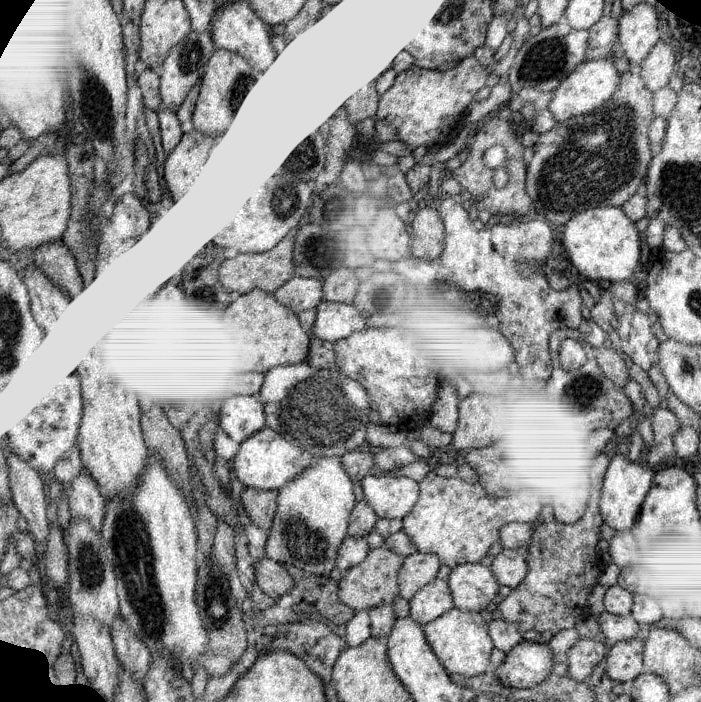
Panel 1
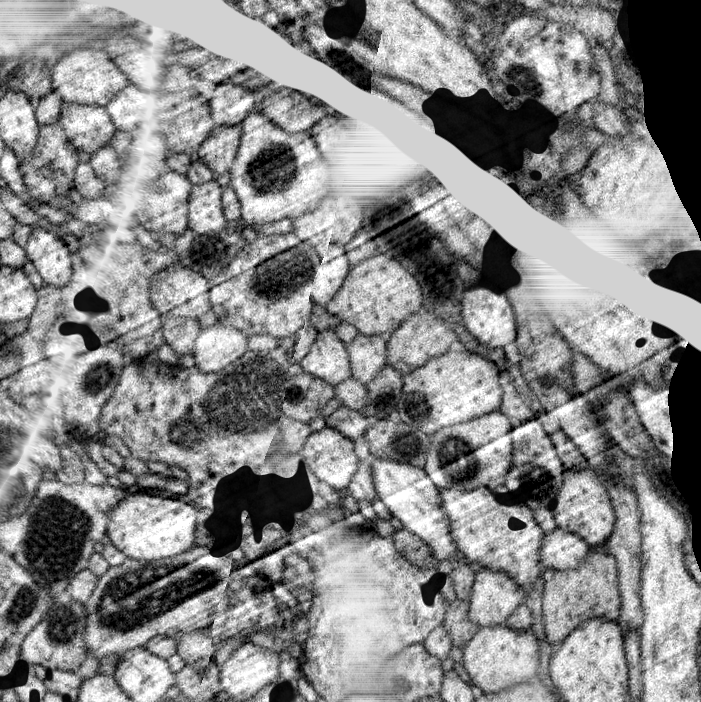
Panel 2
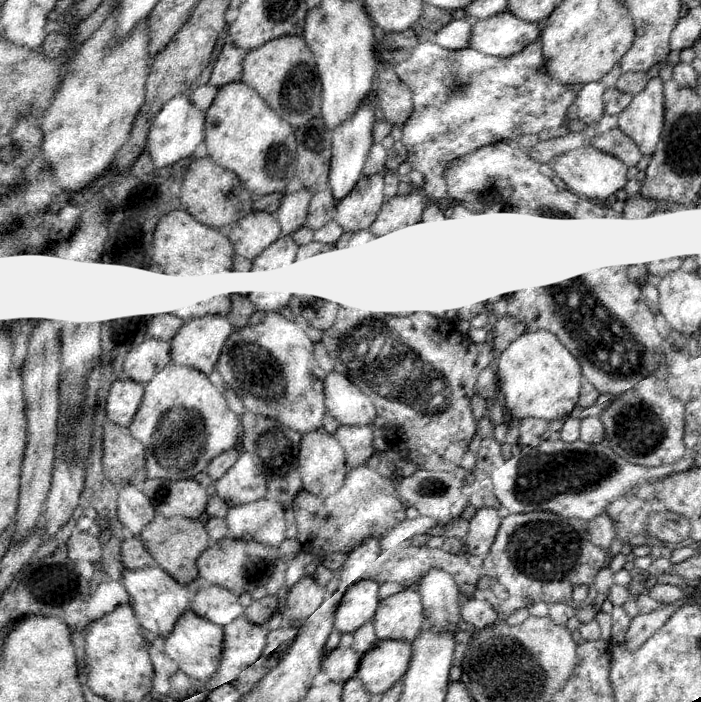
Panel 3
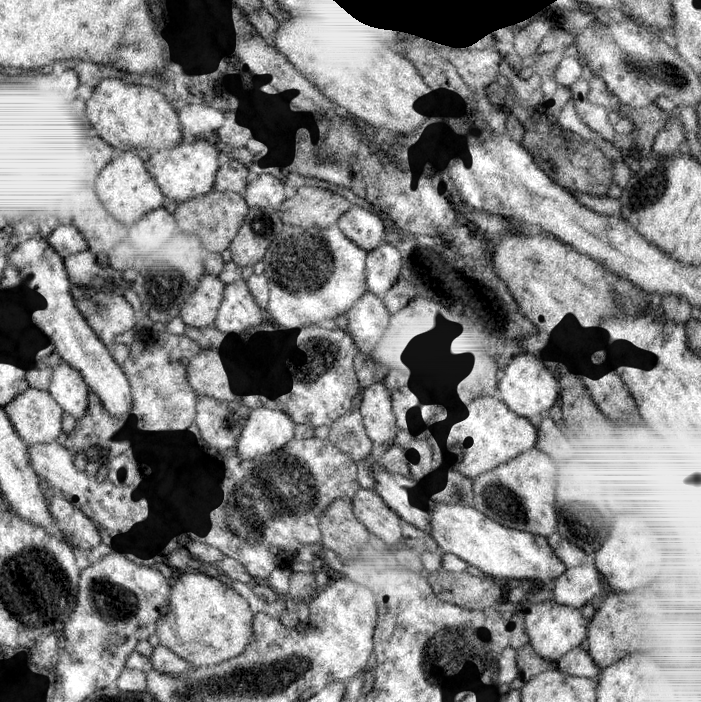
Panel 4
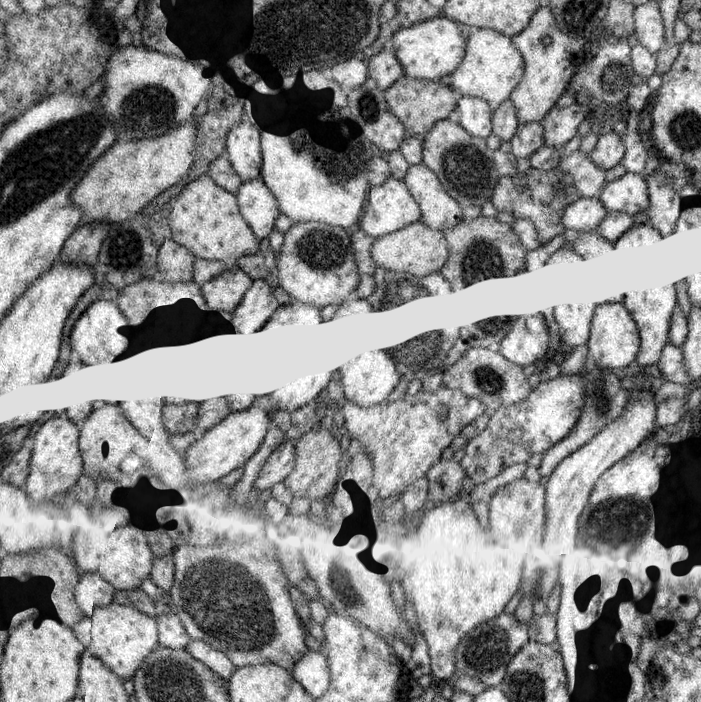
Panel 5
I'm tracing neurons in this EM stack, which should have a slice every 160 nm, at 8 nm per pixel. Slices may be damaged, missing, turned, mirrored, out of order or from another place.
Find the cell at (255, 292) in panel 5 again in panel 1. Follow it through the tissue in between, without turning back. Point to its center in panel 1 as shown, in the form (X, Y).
(335, 321)

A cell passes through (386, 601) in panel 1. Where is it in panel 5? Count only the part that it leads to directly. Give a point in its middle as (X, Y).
(419, 105)

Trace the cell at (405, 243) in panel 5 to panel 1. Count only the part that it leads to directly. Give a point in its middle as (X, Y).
(483, 419)

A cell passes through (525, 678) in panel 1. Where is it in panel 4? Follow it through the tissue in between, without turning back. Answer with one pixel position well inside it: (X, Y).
(45, 289)

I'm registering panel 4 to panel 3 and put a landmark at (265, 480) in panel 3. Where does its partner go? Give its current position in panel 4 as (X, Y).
(227, 324)

